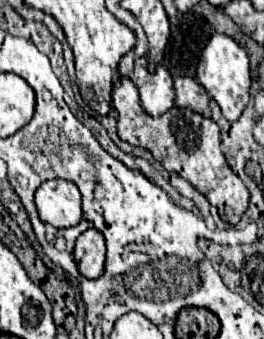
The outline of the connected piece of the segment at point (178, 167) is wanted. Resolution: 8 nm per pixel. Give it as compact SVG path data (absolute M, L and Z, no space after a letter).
M118 79L112 89L112 103L118 111L118 137L134 147L144 147L166 169L178 173L194 189L198 189L216 209L222 221L236 225L248 209L248 189L240 177L228 167L220 149L220 131L212 119L190 109L172 107L162 117L150 117L138 97L138 89L130 79Z

